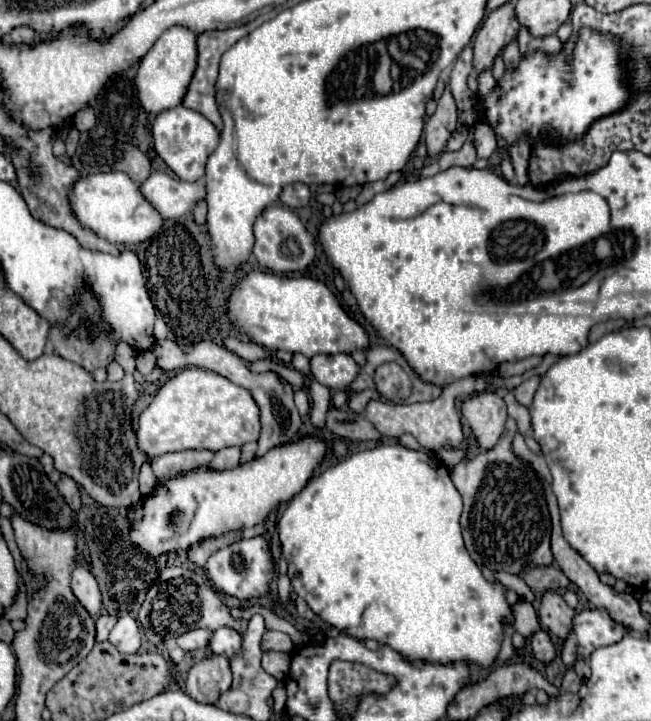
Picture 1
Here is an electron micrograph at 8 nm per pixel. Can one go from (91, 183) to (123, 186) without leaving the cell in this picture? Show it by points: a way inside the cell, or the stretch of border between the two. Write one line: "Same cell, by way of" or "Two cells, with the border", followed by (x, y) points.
Same cell, by way of (108, 184)

